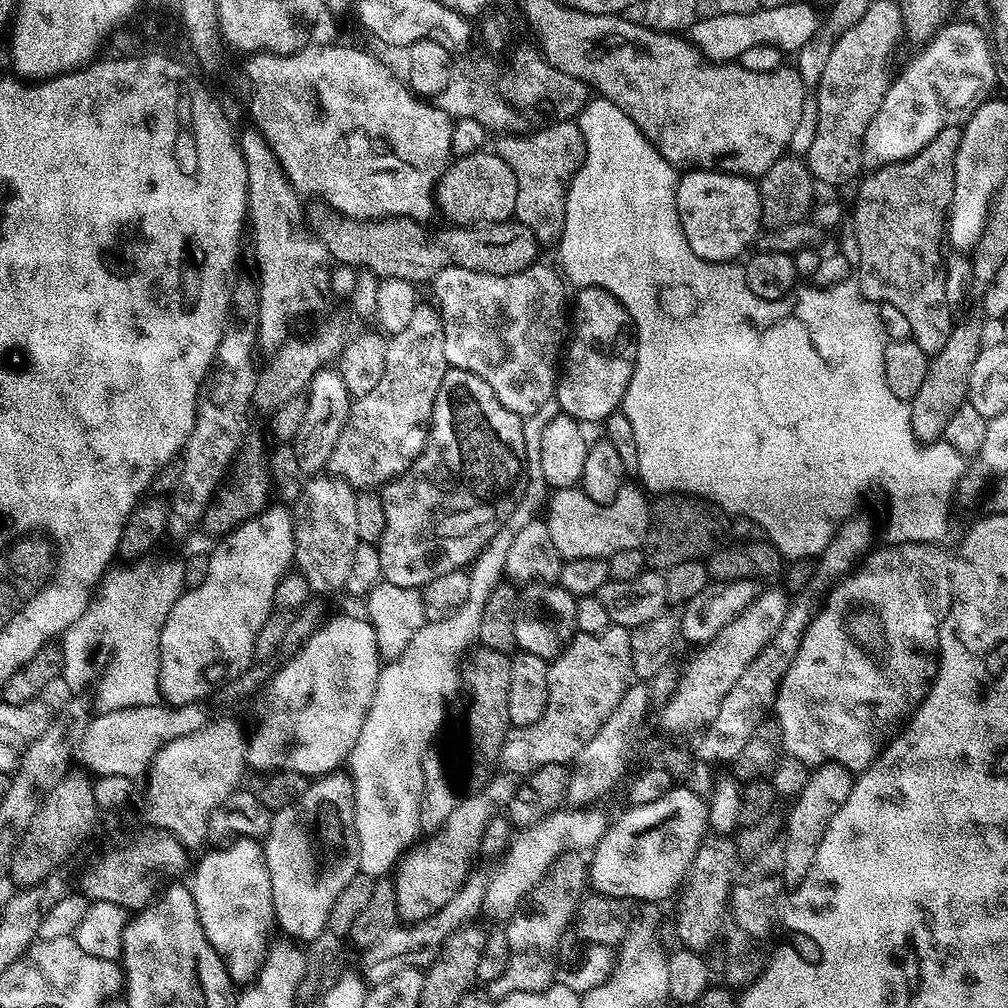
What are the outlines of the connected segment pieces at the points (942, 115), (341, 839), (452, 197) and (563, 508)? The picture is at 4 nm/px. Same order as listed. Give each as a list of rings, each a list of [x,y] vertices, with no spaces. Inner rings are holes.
[[[967,23],[945,24],[920,51],[917,51],[920,53],[902,72],[897,76],[895,73],[882,98],[878,114],[874,114],[874,118],[870,118],[870,126],[866,126],[862,146],[862,164],[865,169],[875,170],[899,160],[910,159],[914,154],[918,154],[918,150],[922,150],[922,146],[926,146],[926,142],[930,142],[930,138],[934,138],[934,134],[938,134],[938,130],[946,130],[946,126],[963,125],[964,121],[976,113],[978,106],[993,95],[992,87],[995,89],[998,81],[988,37],[979,24]]]
[[[337,770],[317,777],[308,785],[307,794],[297,805],[275,813],[266,839],[263,841],[264,857],[270,874],[274,898],[274,914],[279,931],[296,942],[307,942],[325,932],[330,910],[346,882],[360,872],[360,843],[356,833],[356,790],[351,775]]]
[[[481,150],[468,156],[456,156],[449,163],[434,188],[434,200],[439,215],[441,212],[449,225],[497,224],[515,217],[517,190],[518,184],[514,182],[510,166],[506,166],[495,151]]]
[[[625,482],[618,490],[618,498],[614,498],[614,502],[609,504],[594,502],[594,498],[590,498],[575,486],[555,489],[547,501],[547,512],[546,523],[550,530],[550,539],[554,542],[554,550],[558,550],[561,561],[574,558],[607,558],[618,554],[618,550],[634,550],[643,545],[648,533],[650,500],[632,482]]]

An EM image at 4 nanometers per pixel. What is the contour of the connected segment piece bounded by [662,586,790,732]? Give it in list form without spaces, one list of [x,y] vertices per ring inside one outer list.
[[[765,587],[747,610],[735,616],[717,636],[711,637],[707,644],[697,647],[696,657],[689,662],[684,678],[662,712],[663,724],[674,732],[686,732],[690,728],[699,729],[714,722],[718,709],[722,707],[722,698],[730,694],[730,686],[738,682],[746,666],[750,666],[750,662],[758,658],[770,638],[774,638],[778,626],[782,626],[789,603],[789,593],[783,587]]]

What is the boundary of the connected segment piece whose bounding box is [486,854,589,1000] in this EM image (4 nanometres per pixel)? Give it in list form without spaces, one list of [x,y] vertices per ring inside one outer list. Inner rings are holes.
[[[580,854],[558,857],[528,897],[526,906],[507,921],[510,962],[506,962],[502,978],[486,985],[487,995],[491,999],[501,1000],[515,992],[541,992],[552,987],[558,971],[560,943],[577,919],[577,909],[585,891],[583,888],[589,883],[588,866],[589,861]]]

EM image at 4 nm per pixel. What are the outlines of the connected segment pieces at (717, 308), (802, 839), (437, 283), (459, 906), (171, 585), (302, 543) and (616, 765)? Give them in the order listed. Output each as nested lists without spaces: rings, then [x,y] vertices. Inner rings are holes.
[[[603,98],[592,99],[596,100],[590,101],[578,117],[580,132],[584,135],[584,161],[568,188],[566,222],[558,241],[561,264],[559,267],[562,269],[563,279],[569,285],[604,288],[614,294],[614,298],[618,298],[618,302],[626,306],[634,322],[636,361],[630,386],[626,386],[622,410],[626,418],[630,418],[634,442],[638,446],[639,483],[652,494],[683,492],[686,496],[700,496],[722,509],[729,517],[753,519],[764,531],[765,537],[780,551],[781,557],[788,562],[819,558],[826,550],[830,538],[834,538],[840,525],[849,519],[853,511],[851,508],[855,506],[860,492],[866,491],[871,484],[885,484],[892,491],[892,505],[888,508],[887,543],[935,544],[943,541],[943,536],[948,532],[948,507],[952,504],[952,495],[957,495],[960,482],[966,476],[966,458],[942,438],[935,444],[921,444],[916,439],[912,429],[909,401],[897,398],[890,391],[890,386],[886,386],[886,337],[879,307],[873,300],[867,300],[860,293],[859,283],[852,278],[829,288],[800,286],[777,300],[758,298],[758,294],[754,294],[754,290],[746,286],[744,270],[739,263],[698,258],[698,254],[690,250],[690,242],[686,242],[686,234],[682,234],[682,222],[678,218],[677,169],[673,168],[670,162],[666,162],[666,158],[662,158],[662,154],[647,140],[642,130],[638,130],[632,119],[622,110],[618,110],[618,106],[614,106],[614,102]]]
[[[817,764],[809,771],[806,786],[802,786],[802,790],[791,801],[792,809],[786,812],[787,823],[782,829],[782,839],[786,846],[786,862],[782,873],[785,885],[799,886],[802,878],[810,874],[810,866],[814,866],[814,858],[822,842],[822,834],[826,834],[842,802],[850,798],[853,783],[854,773],[841,764]]]
[[[537,262],[526,270],[509,276],[447,268],[439,272],[430,284],[442,318],[449,365],[466,370],[470,374],[478,374],[478,378],[482,378],[482,382],[486,382],[486,386],[490,386],[490,390],[498,394],[498,402],[502,402],[506,410],[518,414],[521,418],[534,414],[534,410],[538,410],[542,402],[553,399],[556,391],[558,365],[561,363],[562,349],[566,344],[566,284],[561,273],[553,268],[547,268],[543,262]]]
[[[470,878],[467,883],[460,888],[458,894],[442,910],[438,910],[430,918],[419,921],[415,926],[397,926],[386,930],[374,946],[370,946],[364,953],[364,960],[368,965],[365,966],[362,976],[369,985],[382,982],[390,978],[393,974],[398,974],[398,970],[407,968],[419,968],[426,970],[436,961],[443,946],[445,938],[454,934],[458,929],[465,927],[477,915],[478,917],[484,910],[484,886],[483,879]],[[404,927],[404,928],[403,928]]]
[[[136,558],[131,562],[124,562],[121,568],[109,567],[96,585],[92,600],[84,613],[62,633],[62,639],[59,641],[64,655],[62,675],[73,693],[80,694],[80,691],[91,682],[92,676],[100,672],[100,677],[96,680],[97,713],[161,703],[160,635],[174,602],[178,602],[181,592],[185,591],[184,560],[150,559],[152,558]]]
[[[316,474],[304,484],[304,489],[296,496],[296,508],[291,509],[294,522],[294,542],[296,543],[295,567],[310,582],[313,593],[336,592],[344,590],[350,578],[351,566],[354,564],[355,551],[362,541],[358,538],[356,517],[357,489],[351,484],[331,474]]]
[[[636,682],[628,687],[622,694],[618,706],[606,718],[606,722],[578,750],[576,757],[570,762],[570,771],[568,774],[568,795],[566,797],[569,805],[587,809],[595,805],[595,800],[600,800],[603,796],[608,796],[620,784],[620,779],[628,772],[628,755],[636,748],[636,743],[640,740],[640,727],[644,724],[644,718],[648,714],[648,688],[649,685],[644,682]]]

